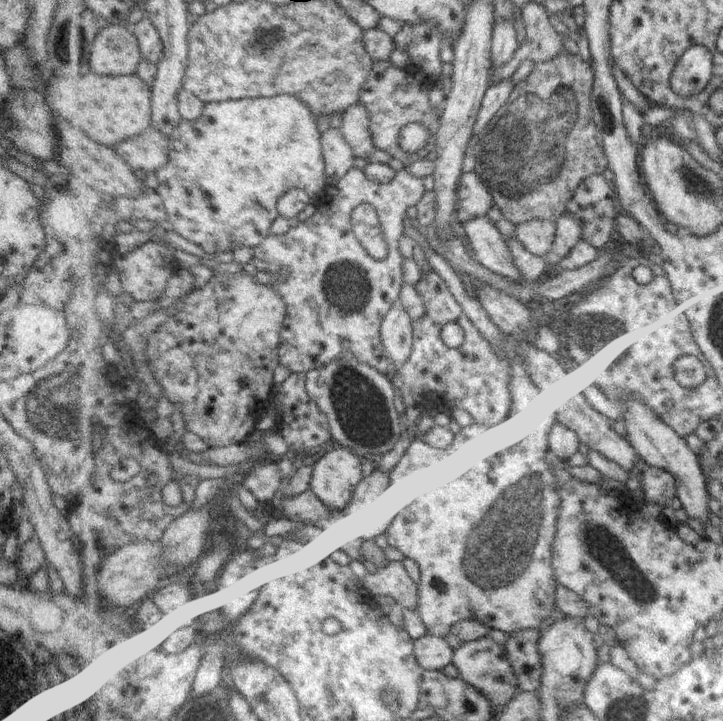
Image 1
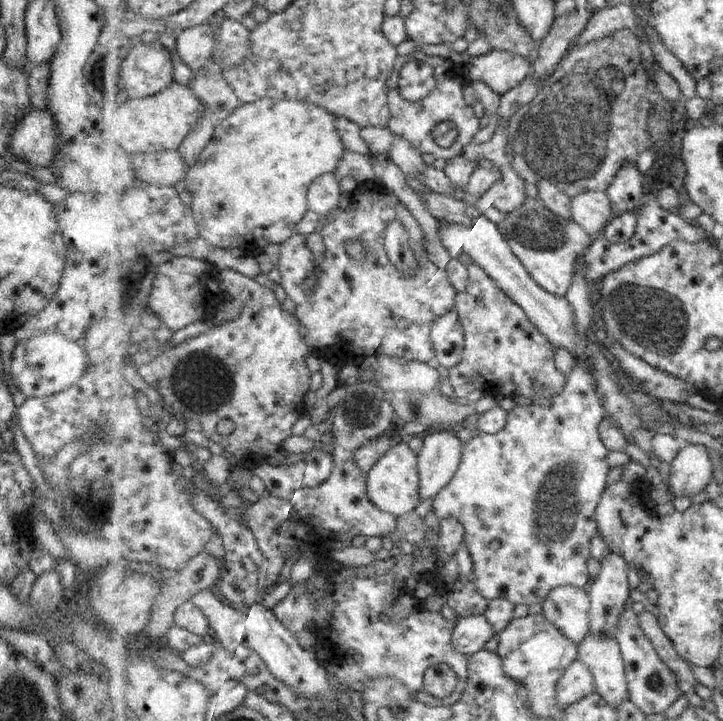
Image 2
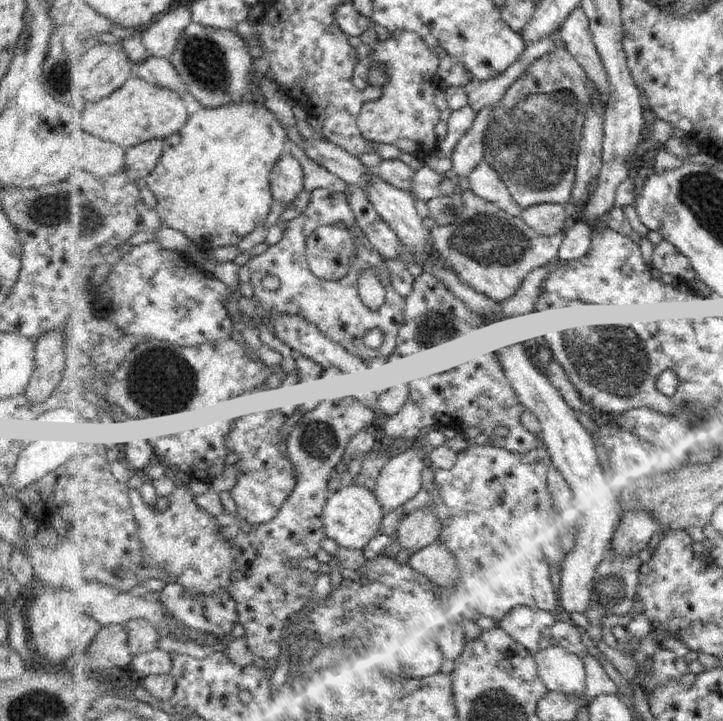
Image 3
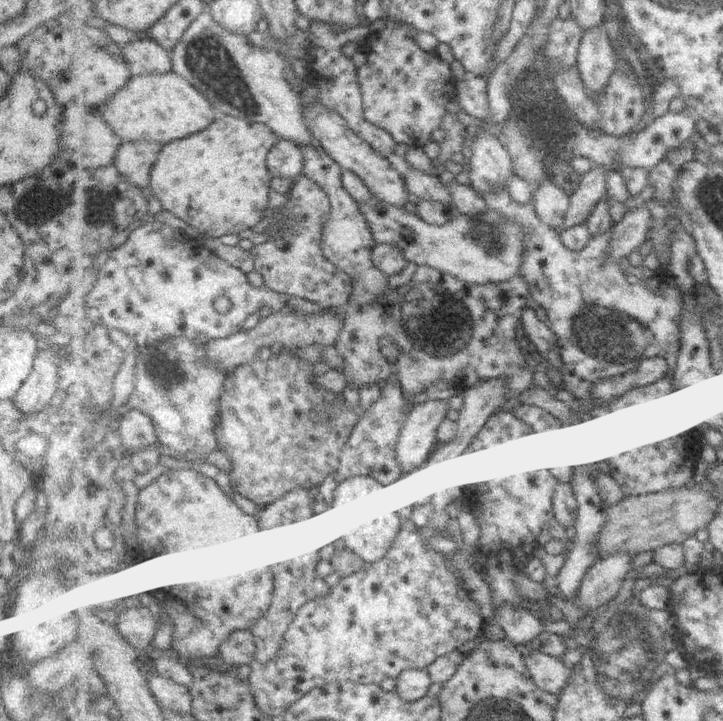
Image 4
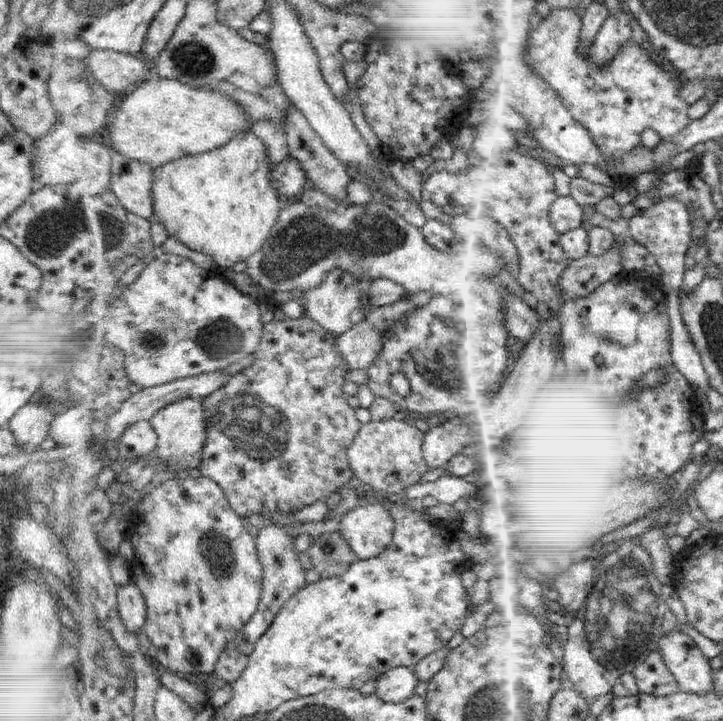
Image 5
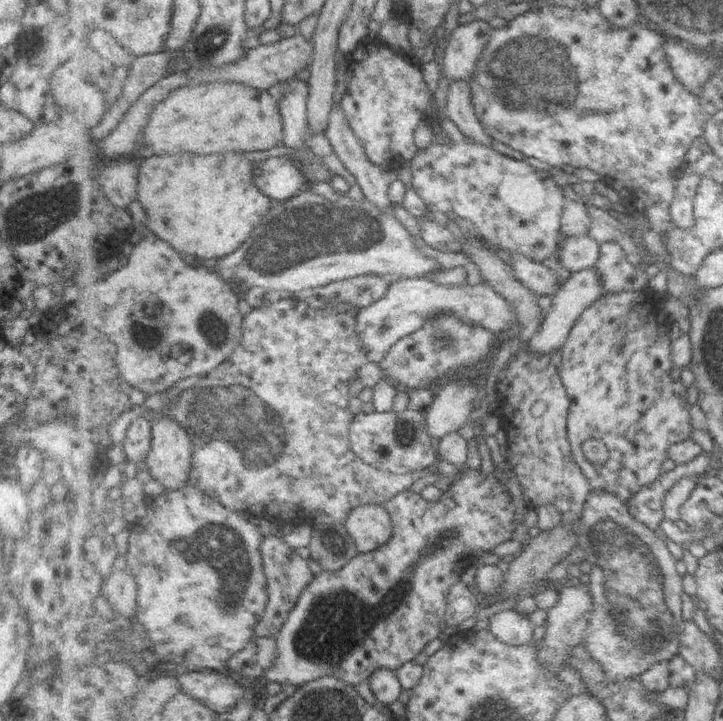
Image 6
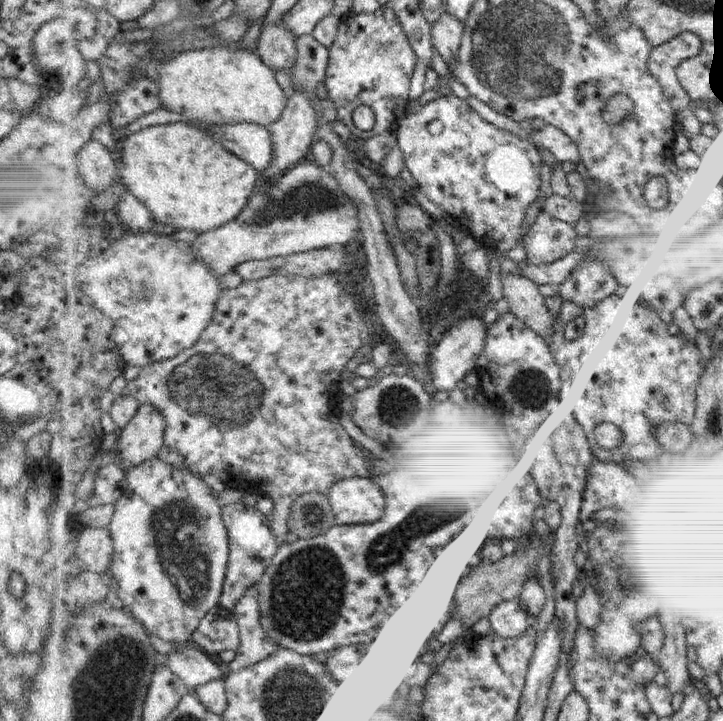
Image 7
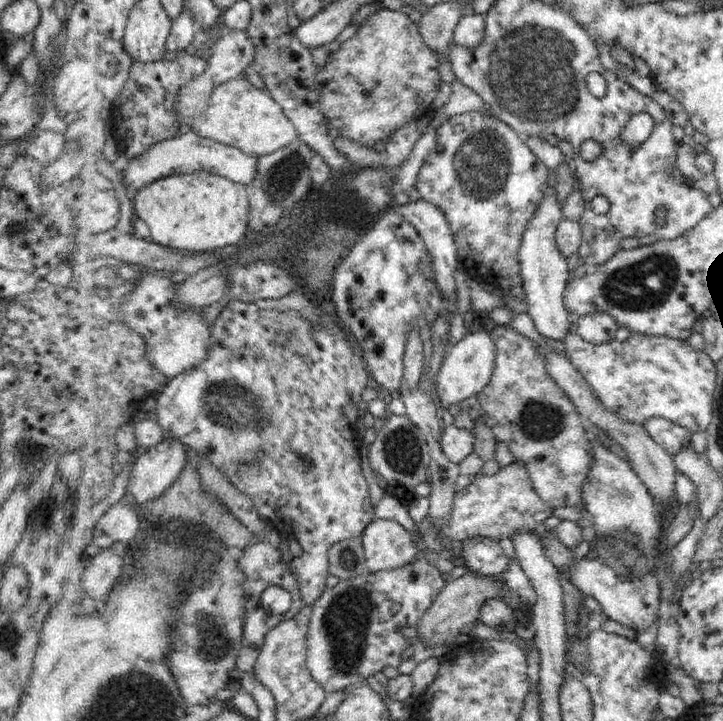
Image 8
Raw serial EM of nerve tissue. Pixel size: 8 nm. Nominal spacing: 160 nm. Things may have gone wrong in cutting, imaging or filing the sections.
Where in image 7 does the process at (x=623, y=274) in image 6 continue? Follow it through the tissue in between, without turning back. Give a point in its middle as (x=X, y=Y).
(x=593, y=284)

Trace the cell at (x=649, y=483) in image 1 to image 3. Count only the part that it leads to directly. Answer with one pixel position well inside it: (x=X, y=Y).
(x=633, y=536)

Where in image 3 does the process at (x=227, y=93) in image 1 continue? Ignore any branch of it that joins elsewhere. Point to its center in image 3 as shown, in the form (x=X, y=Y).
(x=306, y=54)

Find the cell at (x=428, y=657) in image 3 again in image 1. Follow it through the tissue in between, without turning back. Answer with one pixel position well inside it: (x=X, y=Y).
(x=434, y=653)

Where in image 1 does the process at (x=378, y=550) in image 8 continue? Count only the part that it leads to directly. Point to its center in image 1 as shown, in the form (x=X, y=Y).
(x=334, y=478)

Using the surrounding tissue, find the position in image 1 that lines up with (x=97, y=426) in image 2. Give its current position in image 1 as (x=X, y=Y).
(x=67, y=411)

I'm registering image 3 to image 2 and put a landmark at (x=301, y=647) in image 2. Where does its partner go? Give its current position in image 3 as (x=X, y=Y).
(x=251, y=675)

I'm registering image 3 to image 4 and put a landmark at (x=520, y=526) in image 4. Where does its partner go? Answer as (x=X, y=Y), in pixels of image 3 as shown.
(x=510, y=523)

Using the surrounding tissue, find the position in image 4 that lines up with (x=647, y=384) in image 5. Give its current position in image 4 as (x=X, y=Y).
(x=641, y=374)

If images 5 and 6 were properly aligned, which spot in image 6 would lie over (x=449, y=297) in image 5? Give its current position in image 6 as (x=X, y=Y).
(x=449, y=286)

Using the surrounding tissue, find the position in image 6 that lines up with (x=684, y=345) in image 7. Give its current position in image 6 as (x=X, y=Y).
(x=682, y=355)

